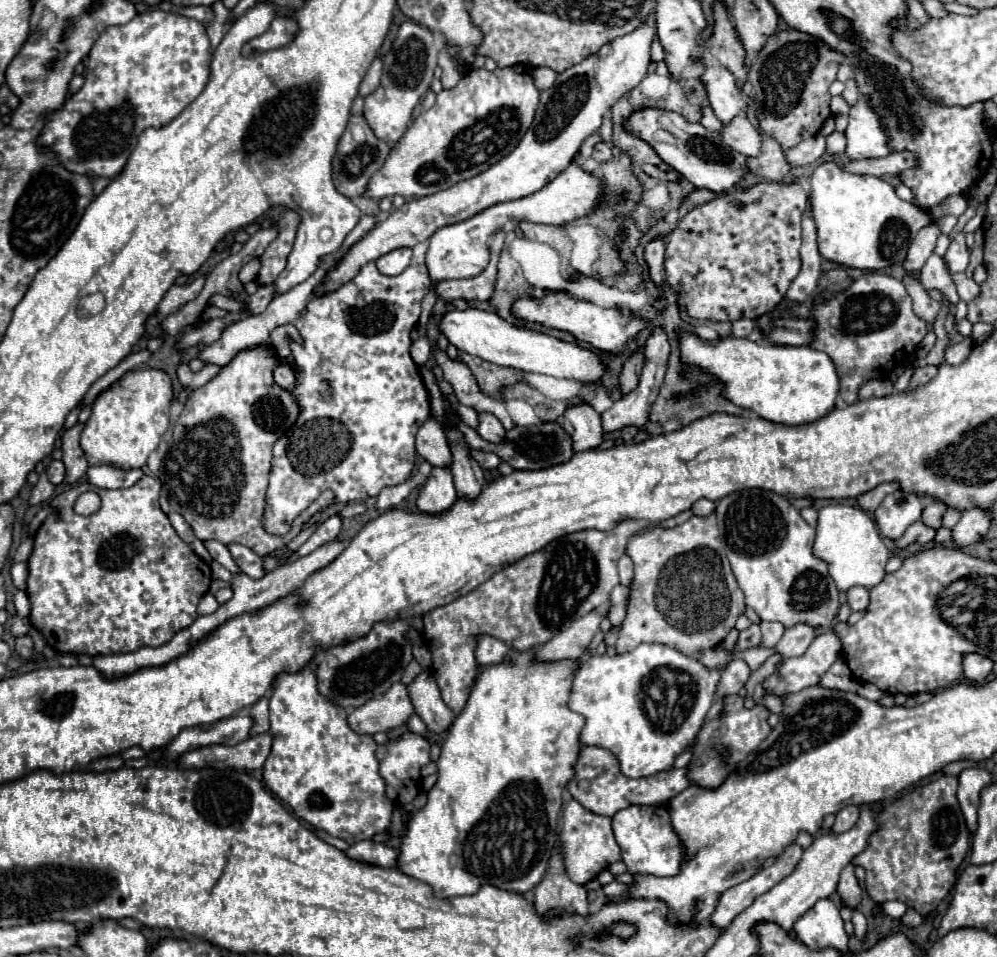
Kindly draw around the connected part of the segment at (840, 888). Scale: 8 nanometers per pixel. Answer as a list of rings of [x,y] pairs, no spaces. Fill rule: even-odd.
[[[847,865],[843,871],[841,871],[841,877],[839,877],[839,885],[837,885],[837,893],[839,897],[843,899],[843,903],[851,909],[857,909],[859,903],[861,903],[861,887],[857,883],[857,877],[853,873],[853,865]]]

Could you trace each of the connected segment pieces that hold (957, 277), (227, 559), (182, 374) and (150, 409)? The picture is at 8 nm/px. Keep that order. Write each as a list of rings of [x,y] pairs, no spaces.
[[[955,273],[953,275],[953,283],[957,285],[957,293],[959,293],[959,297],[963,299],[963,301],[973,301],[973,299],[977,299],[979,295],[981,295],[981,287],[979,287],[979,283],[975,283],[973,279],[967,279],[963,273]]]
[[[205,541],[205,547],[207,547],[207,551],[211,553],[211,557],[213,557],[215,561],[219,561],[227,571],[231,571],[233,575],[239,575],[239,573],[241,573],[239,565],[235,563],[235,559],[231,557],[231,553],[229,553],[229,549],[227,549],[225,545],[221,545],[219,541]]]
[[[181,363],[177,367],[177,377],[179,377],[185,391],[193,391],[193,389],[205,385],[209,379],[213,379],[219,373],[219,369],[221,369],[219,365],[205,365],[201,371],[195,373],[195,371],[189,369],[187,363]]]
[[[163,369],[127,371],[117,383],[105,389],[91,407],[91,417],[81,433],[81,449],[85,451],[89,463],[111,463],[123,469],[143,467],[149,453],[157,449],[169,427],[171,401],[171,377]]]

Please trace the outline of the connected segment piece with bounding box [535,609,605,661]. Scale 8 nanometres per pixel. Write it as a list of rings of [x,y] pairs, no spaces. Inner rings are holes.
[[[597,609],[589,611],[575,623],[571,623],[567,629],[563,629],[557,637],[541,645],[535,653],[541,661],[559,661],[559,659],[579,659],[585,651],[585,647],[591,643],[593,635],[599,631],[599,623],[605,615],[601,615]]]

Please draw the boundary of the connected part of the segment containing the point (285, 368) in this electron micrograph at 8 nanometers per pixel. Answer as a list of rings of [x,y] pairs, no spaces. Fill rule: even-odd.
[[[280,362],[275,369],[275,381],[285,387],[285,389],[295,389],[297,387],[297,377],[295,377],[295,371],[289,367],[285,362]]]

